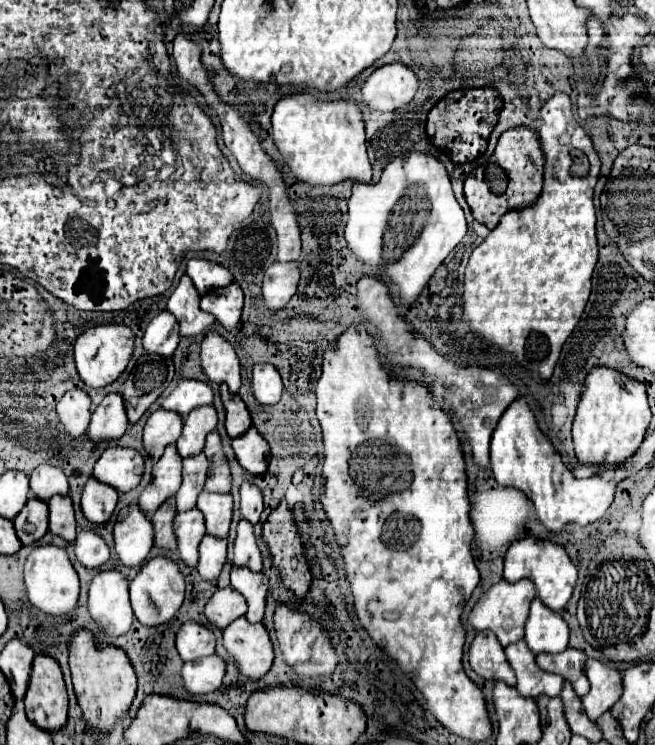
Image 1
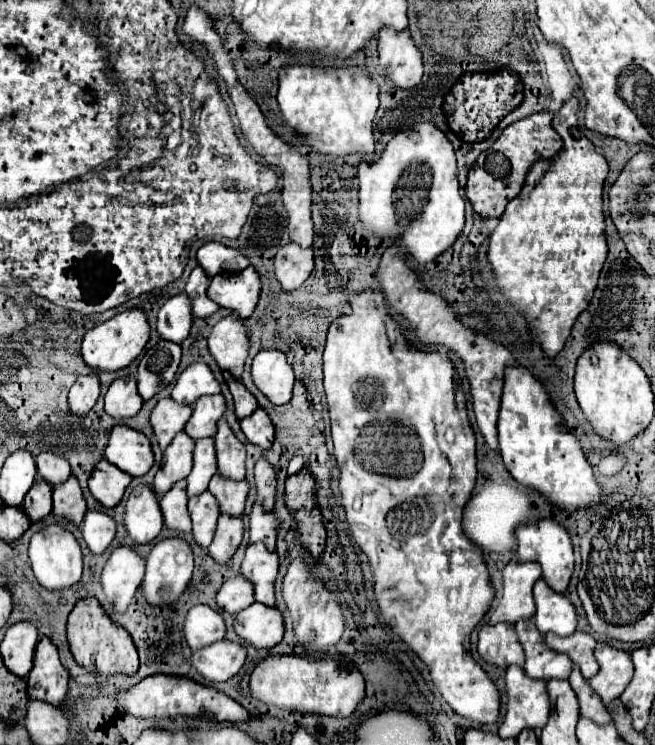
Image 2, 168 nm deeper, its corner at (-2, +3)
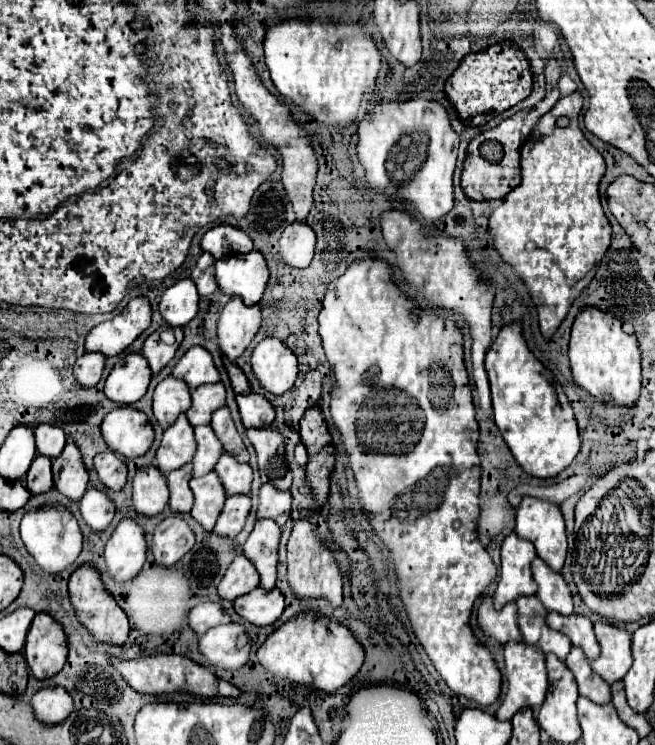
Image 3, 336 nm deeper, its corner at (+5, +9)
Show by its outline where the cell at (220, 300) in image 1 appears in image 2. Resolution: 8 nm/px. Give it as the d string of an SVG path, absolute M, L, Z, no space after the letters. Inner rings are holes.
M252 266L238 274L218 274L212 278L208 298L240 318L248 318L258 302L260 278Z

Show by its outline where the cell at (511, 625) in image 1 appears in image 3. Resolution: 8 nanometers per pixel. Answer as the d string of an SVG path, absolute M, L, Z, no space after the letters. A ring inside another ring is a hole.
M511 532L501 544L501 576L493 594L495 608L503 608L507 602L519 596L531 596L537 592L537 584L531 574L531 562L537 554L529 540L521 540Z

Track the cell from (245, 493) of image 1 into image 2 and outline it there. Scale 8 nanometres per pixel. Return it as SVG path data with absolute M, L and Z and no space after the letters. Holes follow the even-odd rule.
M266 460L256 462L254 482L256 482L256 500L264 506L264 510L272 510L276 494L276 472Z

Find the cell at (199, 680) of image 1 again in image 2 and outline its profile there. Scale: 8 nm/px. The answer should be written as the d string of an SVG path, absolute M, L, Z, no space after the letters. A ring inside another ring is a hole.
M220 640L192 654L192 666L208 682L224 682L240 672L246 648L240 642Z

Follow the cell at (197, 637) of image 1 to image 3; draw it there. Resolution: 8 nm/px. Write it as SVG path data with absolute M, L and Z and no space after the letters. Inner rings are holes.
M203 602L199 606L195 606L189 612L189 626L201 636L205 634L209 628L219 626L219 624L229 624L231 618L229 614L223 610L223 606L219 602Z

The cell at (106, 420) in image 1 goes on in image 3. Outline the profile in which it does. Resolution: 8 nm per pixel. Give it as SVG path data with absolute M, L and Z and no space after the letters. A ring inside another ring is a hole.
M127 354L113 366L105 382L105 396L117 404L129 406L145 396L151 384L151 378L153 378L153 372L145 356Z

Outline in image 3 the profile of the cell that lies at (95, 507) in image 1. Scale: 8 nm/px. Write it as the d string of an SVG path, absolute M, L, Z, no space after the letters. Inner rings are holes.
M103 452L95 456L95 468L101 482L111 490L121 490L127 482L127 466L125 460L115 452Z

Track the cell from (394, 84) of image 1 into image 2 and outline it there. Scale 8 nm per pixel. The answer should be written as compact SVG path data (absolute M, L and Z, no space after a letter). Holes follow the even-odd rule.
M390 28L380 30L378 54L382 72L396 88L412 90L422 80L422 56L408 30L400 34Z

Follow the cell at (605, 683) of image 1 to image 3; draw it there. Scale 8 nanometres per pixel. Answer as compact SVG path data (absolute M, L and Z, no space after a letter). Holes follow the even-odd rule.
M599 620L595 622L595 636L601 644L601 656L591 662L591 668L605 682L613 684L631 668L631 632Z

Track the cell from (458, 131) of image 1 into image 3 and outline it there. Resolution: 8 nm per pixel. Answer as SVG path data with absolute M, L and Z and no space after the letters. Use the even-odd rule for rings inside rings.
M497 42L483 52L469 54L461 60L459 68L453 72L445 84L445 92L459 112L459 118L467 126L481 126L493 116L509 110L517 102L525 100L533 88L533 72L523 50L517 50L515 42Z

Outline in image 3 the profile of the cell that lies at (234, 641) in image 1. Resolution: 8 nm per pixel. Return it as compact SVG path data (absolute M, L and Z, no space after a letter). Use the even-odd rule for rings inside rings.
M257 586L245 596L239 596L233 604L235 604L235 612L255 626L273 624L283 614L285 608L283 594L279 588L265 592L265 588L261 586Z

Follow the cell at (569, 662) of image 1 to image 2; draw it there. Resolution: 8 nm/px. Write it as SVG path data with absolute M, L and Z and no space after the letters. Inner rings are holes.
M574 632L572 636L566 636L566 638L546 634L546 646L560 654L566 654L576 666L580 666L580 672L586 680L590 680L598 672L598 664L592 654L596 640L590 634Z

